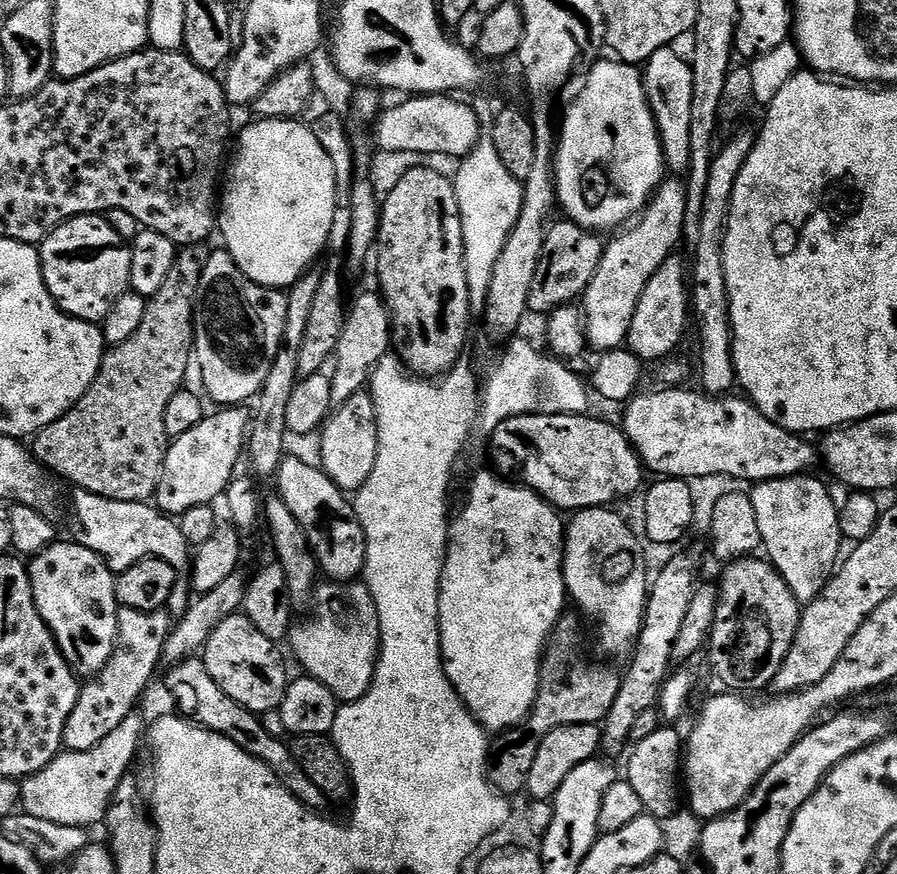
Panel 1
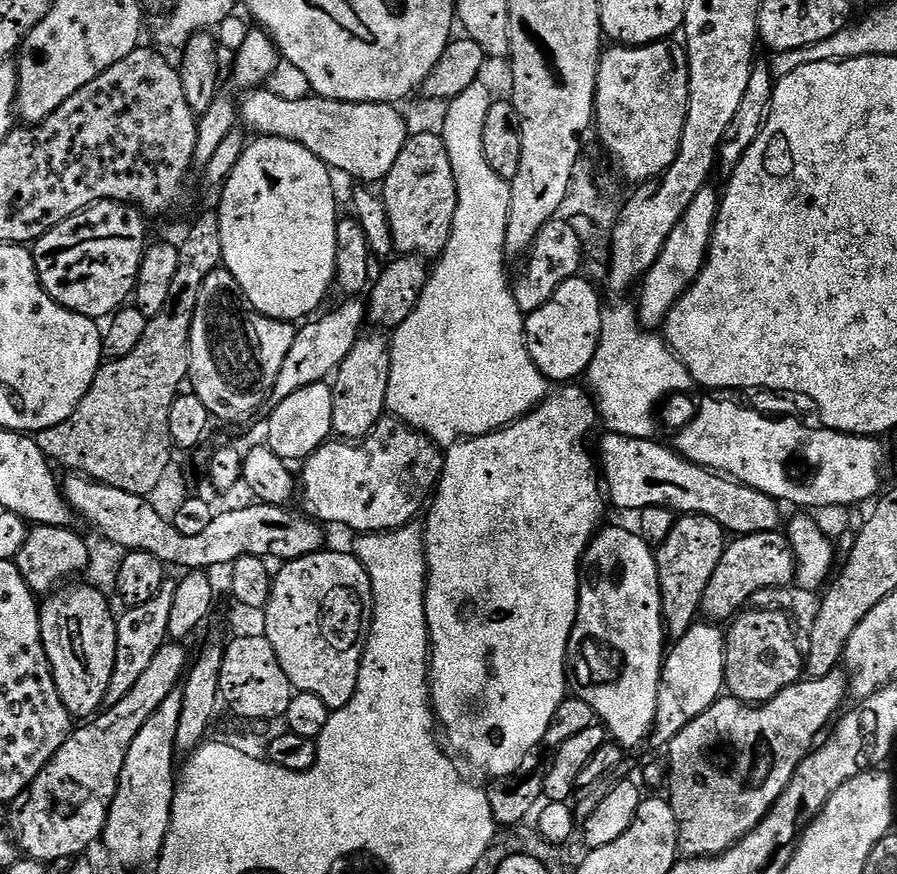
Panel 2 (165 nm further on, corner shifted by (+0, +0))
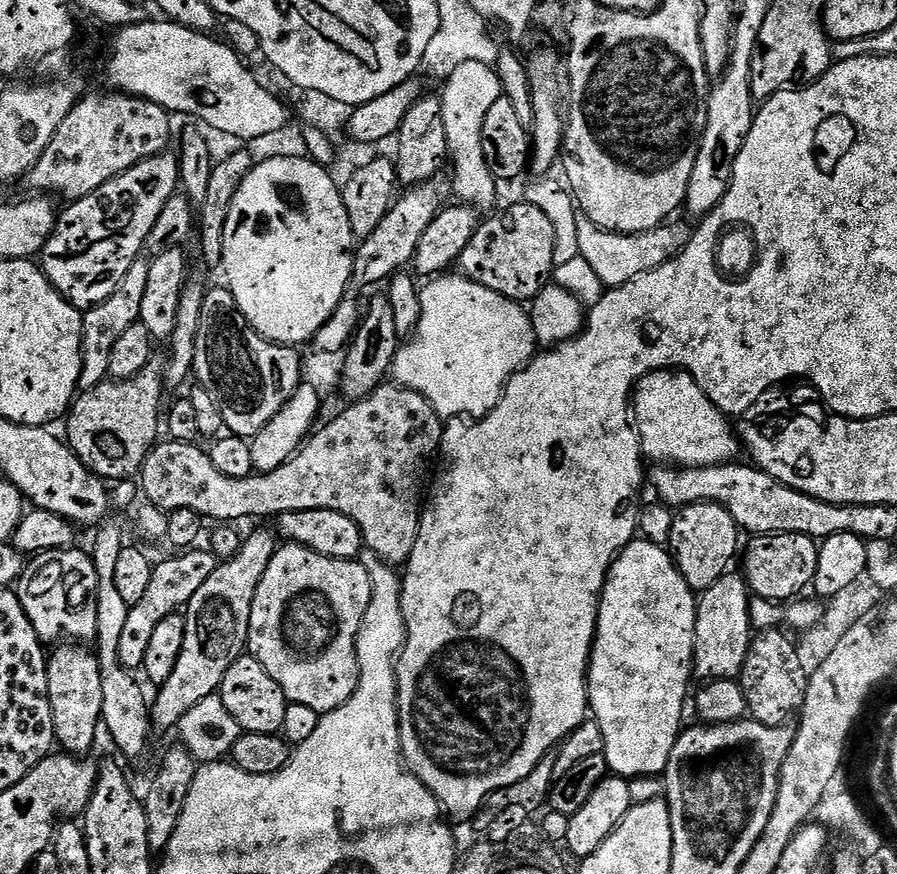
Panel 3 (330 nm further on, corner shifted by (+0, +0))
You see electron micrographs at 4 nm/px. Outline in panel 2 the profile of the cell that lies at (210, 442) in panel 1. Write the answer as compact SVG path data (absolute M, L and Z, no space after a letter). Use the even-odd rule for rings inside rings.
M348 298L343 302L345 304L330 309L325 316L317 315L309 319L303 325L305 328L301 327L297 331L294 346L290 346L290 354L286 354L286 362L282 364L282 370L278 370L278 378L272 387L270 400L273 405L286 402L290 394L303 390L306 386L325 383L340 367L346 354L354 350L354 342L366 324L366 304L360 298Z

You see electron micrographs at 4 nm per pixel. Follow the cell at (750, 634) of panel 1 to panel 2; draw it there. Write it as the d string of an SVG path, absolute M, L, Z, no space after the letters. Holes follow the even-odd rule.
M756 608L753 612L748 611L741 611L726 628L724 688L731 699L755 706L765 704L770 698L782 694L786 686L801 679L806 668L806 660L802 655L801 645L800 648L796 645L796 636L792 633L794 624L787 611L775 612L772 608Z

